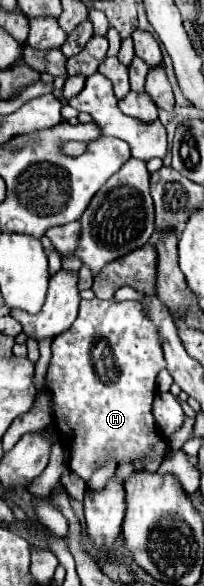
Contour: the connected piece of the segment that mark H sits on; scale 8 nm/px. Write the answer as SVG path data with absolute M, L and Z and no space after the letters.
M97 297L91 301L81 301L79 317L75 319L73 327L61 335L61 339L53 339L45 387L51 397L55 425L59 431L63 431L69 445L69 469L85 483L91 479L91 473L103 467L109 455L113 455L115 463L119 465L121 461L133 463L141 455L161 455L161 459L165 459L171 453L169 445L159 437L151 413L155 379L163 365L165 357L161 335L139 301L101 301Z

